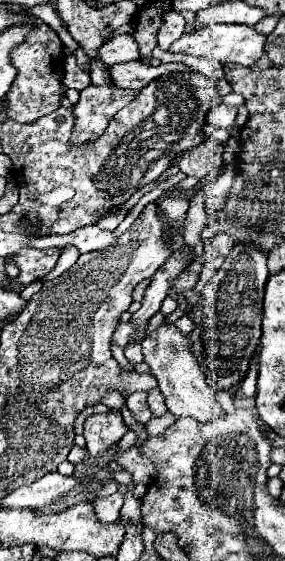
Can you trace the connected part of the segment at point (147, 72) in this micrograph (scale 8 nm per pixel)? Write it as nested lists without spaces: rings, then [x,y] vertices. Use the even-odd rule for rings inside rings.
[[[134,60],[126,64],[114,64],[110,66],[110,78],[118,88],[134,88],[142,90],[148,86],[152,80],[170,74],[170,72],[192,72],[190,66],[186,64],[162,64],[158,68],[150,66],[146,60]]]

